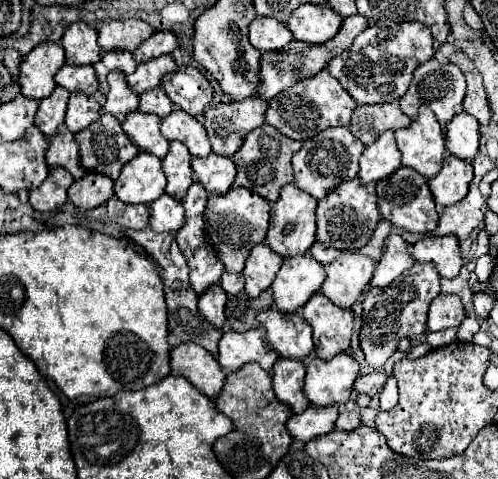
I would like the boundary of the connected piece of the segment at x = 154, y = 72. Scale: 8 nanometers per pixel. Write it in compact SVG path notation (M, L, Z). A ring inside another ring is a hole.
M162 55L162 57L150 59L146 63L140 63L136 67L136 71L126 77L126 81L128 81L128 87L140 95L144 91L156 89L160 85L160 81L164 79L164 75L168 75L176 69L178 69L178 65L174 63L174 59L170 55Z

